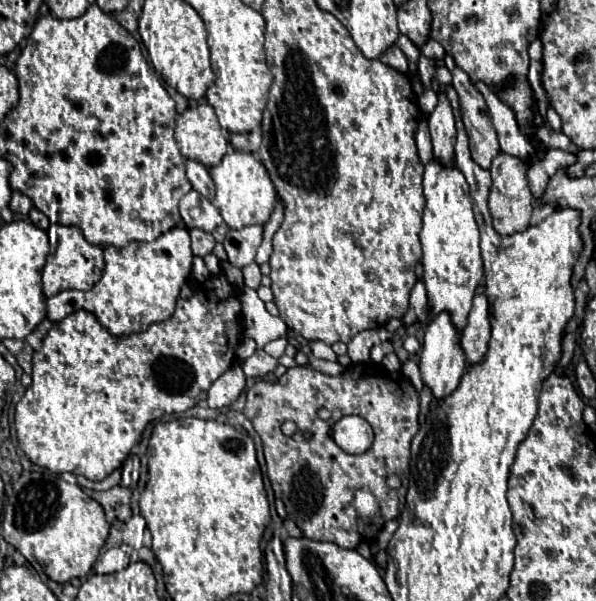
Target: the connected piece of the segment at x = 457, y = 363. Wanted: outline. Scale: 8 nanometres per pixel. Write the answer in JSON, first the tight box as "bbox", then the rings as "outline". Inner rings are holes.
{"bbox":[419,313,467,399],"outline":[[[447,313],[437,315],[433,323],[425,325],[425,343],[423,343],[423,351],[419,355],[419,371],[421,371],[423,385],[427,385],[431,389],[431,395],[435,399],[443,399],[443,397],[451,395],[457,389],[457,385],[467,369],[465,355],[459,347],[459,339],[461,339],[461,335],[455,331]]]}

